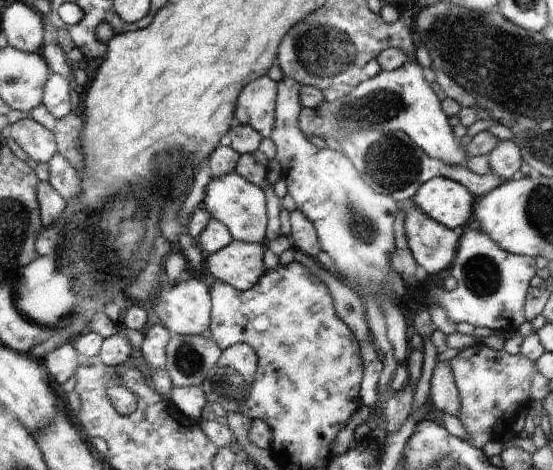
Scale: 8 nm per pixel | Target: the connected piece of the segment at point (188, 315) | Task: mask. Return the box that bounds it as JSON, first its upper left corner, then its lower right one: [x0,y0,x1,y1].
[150,275,212,335]

